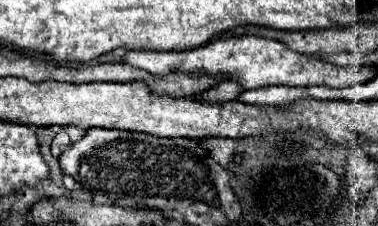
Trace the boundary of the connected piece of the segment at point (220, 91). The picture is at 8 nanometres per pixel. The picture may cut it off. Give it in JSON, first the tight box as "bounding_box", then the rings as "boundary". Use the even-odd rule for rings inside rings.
{"bounding_box":[194,80,244,102],"boundary":[[[226,80],[220,82],[220,86],[212,86],[210,90],[206,92],[200,92],[200,94],[194,94],[196,100],[204,100],[204,102],[228,102],[228,100],[236,100],[238,94],[244,91],[242,86],[234,80]]]}

